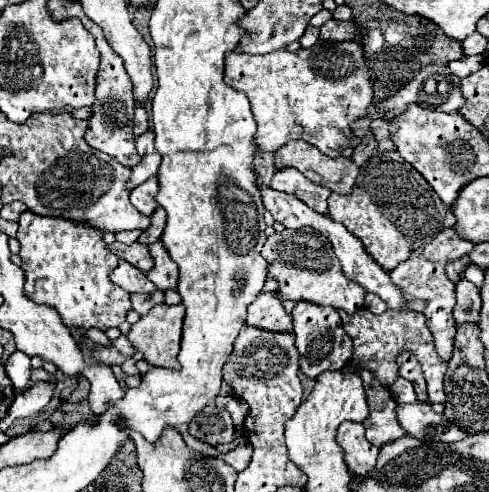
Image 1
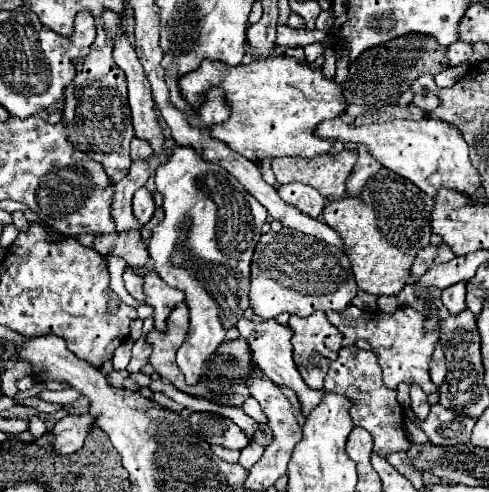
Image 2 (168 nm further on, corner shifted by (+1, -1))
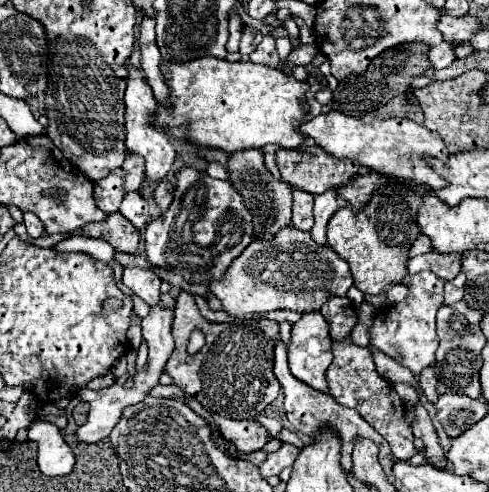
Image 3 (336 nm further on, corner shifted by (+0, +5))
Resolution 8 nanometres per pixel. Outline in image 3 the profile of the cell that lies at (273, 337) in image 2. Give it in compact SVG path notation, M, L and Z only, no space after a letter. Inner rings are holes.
M281 339L275 341L275 367L273 367L273 373L275 377L279 379L281 387L283 387L283 393L285 393L285 411L287 411L287 419L289 423L293 425L295 431L301 431L305 433L307 437L313 437L321 427L325 425L331 425L335 427L335 431L341 435L341 441L343 441L343 457L341 457L341 463L347 471L351 471L351 451L353 451L353 443L357 437L369 437L371 441L377 443L379 449L379 457L381 457L381 465L385 467L387 475L391 475L391 463L393 463L393 453L387 445L387 441L355 411L355 409L347 409L343 405L339 405L335 401L335 397L331 397L331 393L319 393L315 389L311 389L309 385L303 385L303 381L299 381L291 371L289 371L289 365L287 365L287 347Z

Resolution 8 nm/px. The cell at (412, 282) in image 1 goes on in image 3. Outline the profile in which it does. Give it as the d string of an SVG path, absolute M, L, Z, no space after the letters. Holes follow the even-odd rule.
M429 365L429 367L421 373L421 377L419 377L419 385L421 385L423 393L427 395L427 399L429 399L431 403L435 403L435 401L437 401L437 391L435 391L435 387L437 387L435 365Z

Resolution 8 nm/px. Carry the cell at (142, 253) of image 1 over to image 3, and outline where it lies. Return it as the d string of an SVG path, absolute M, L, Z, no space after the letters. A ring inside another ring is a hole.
M111 213L107 221L101 223L89 223L81 233L85 237L109 241L121 253L139 253L139 229L135 229L135 225L131 225L131 221L127 221L121 213Z

